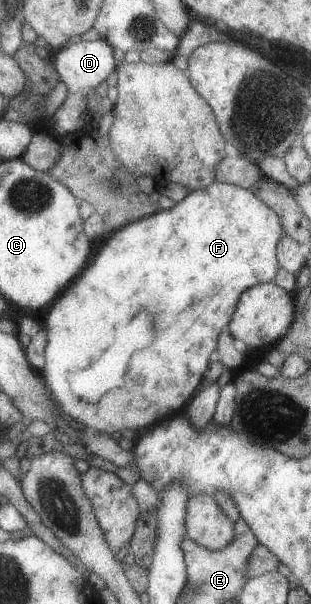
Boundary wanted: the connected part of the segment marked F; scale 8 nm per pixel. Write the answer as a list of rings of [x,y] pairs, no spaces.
[[[218,181],[212,182],[205,188],[193,190],[184,201],[177,203],[172,209],[159,210],[156,215],[139,219],[120,231],[110,233],[108,243],[104,243],[104,247],[98,251],[98,255],[94,255],[94,261],[90,263],[88,269],[82,271],[80,279],[73,281],[70,289],[64,291],[54,302],[46,316],[47,364],[41,375],[51,389],[54,399],[60,403],[65,415],[86,429],[111,434],[116,431],[124,431],[124,429],[133,431],[148,429],[164,419],[178,415],[184,407],[188,407],[188,401],[191,401],[200,391],[202,388],[200,385],[205,383],[204,371],[208,365],[208,355],[216,349],[216,339],[221,334],[222,327],[229,325],[238,298],[249,287],[270,282],[274,278],[276,270],[279,268],[276,246],[282,234],[283,229],[275,211],[272,211],[258,195],[254,195],[245,188]]]

